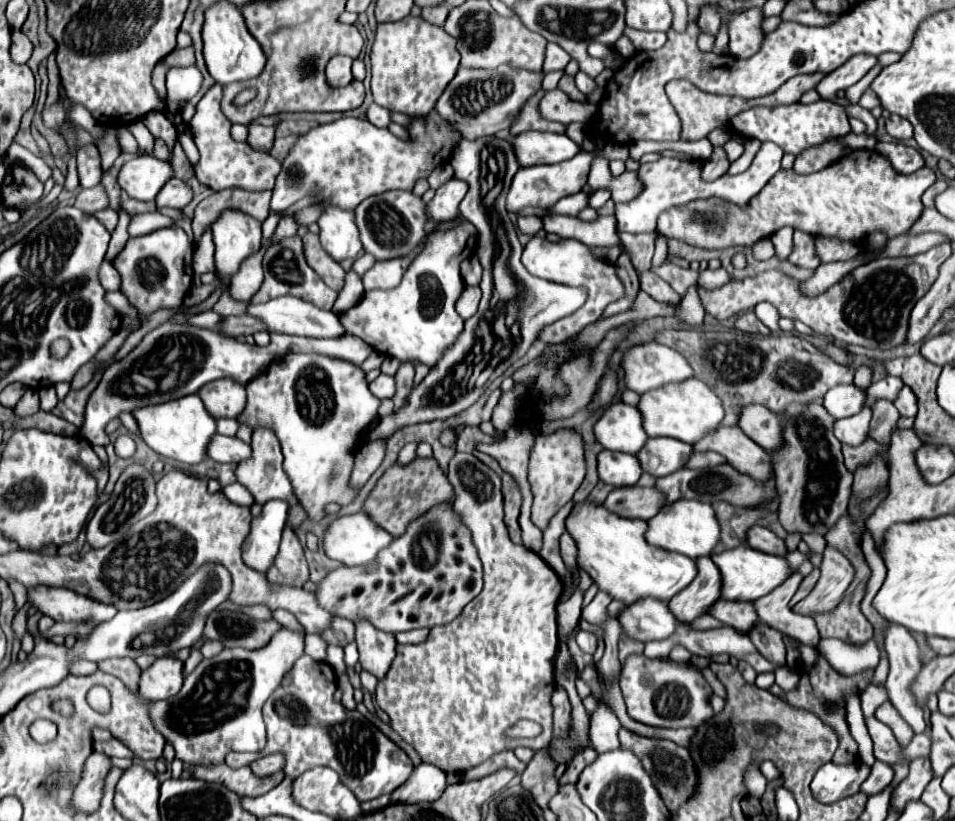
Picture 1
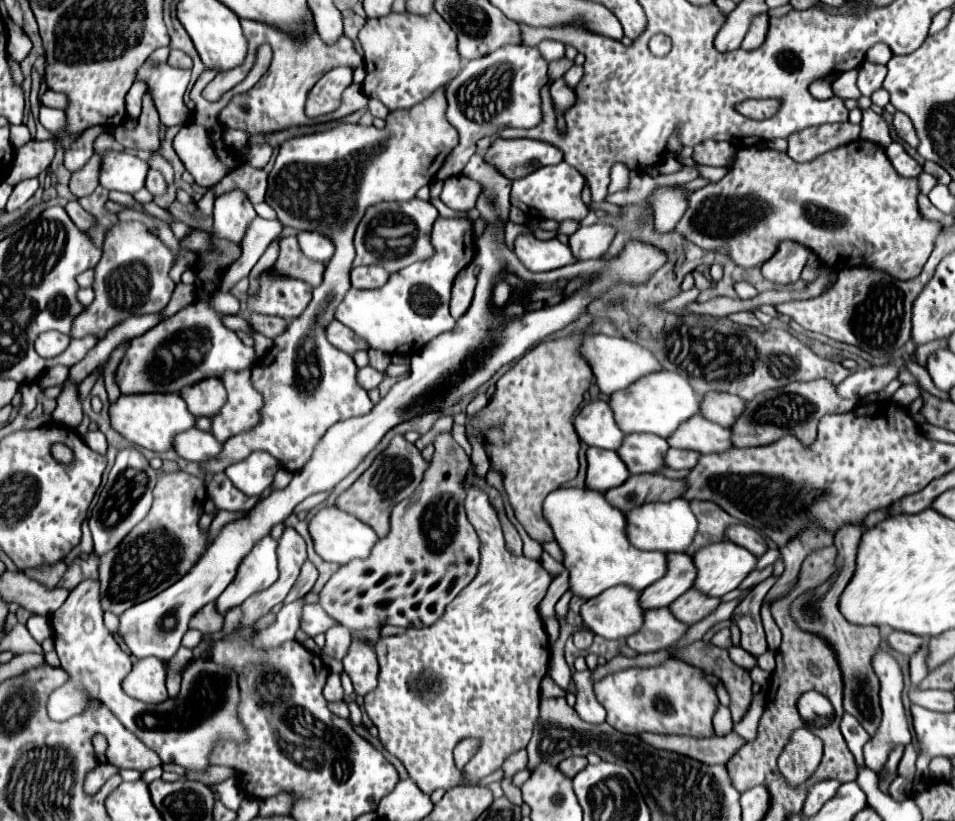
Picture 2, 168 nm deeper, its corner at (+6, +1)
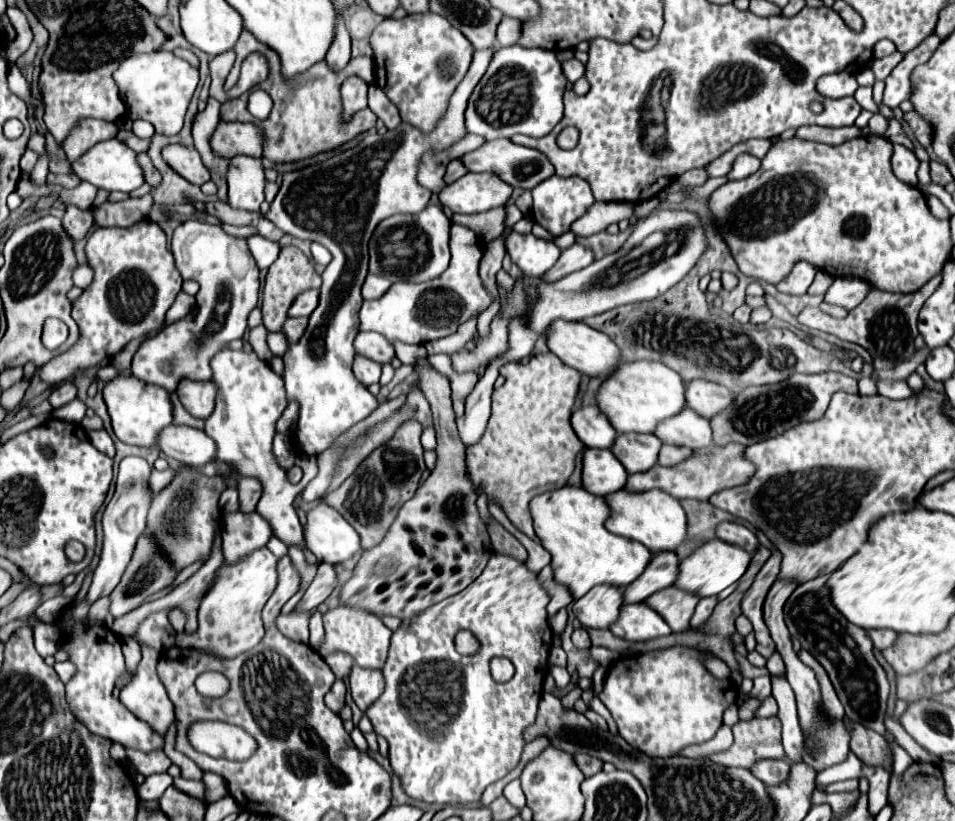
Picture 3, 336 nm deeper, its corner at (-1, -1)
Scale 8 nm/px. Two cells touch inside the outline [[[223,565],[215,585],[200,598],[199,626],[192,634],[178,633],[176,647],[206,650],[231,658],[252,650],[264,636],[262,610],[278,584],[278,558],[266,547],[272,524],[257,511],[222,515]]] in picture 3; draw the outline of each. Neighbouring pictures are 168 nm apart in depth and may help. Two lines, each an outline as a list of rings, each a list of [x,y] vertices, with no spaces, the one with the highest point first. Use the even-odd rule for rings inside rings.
[[[257,511],[222,515],[223,565],[232,566],[251,552],[264,548],[272,536],[272,524]]]
[[[259,548],[244,560],[218,570],[215,585],[200,598],[199,626],[192,634],[178,633],[176,647],[206,650],[222,658],[231,658],[252,650],[264,636],[262,610],[278,584],[278,558],[269,548]]]

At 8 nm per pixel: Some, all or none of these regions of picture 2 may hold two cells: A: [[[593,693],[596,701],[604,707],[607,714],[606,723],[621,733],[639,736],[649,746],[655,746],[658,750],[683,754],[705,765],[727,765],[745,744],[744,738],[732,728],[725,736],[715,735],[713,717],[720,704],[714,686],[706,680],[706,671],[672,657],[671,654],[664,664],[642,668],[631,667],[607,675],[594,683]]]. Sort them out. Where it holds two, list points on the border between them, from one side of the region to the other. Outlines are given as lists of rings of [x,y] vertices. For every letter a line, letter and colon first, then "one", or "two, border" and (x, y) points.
A: two, border (638, 735), (642, 732), (690, 735), (698, 738), (715, 735)

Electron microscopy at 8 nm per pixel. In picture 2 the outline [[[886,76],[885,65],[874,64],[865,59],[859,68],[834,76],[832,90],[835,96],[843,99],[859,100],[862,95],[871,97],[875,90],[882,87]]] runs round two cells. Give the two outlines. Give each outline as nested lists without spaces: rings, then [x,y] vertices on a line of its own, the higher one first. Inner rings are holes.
[[[868,59],[857,68],[857,85],[860,93],[865,97],[871,97],[875,90],[882,87],[884,79],[887,76],[887,67],[885,65],[874,64]]]
[[[857,69],[848,70],[834,76],[832,81],[832,90],[838,98],[859,100],[863,94],[857,85],[858,72]]]

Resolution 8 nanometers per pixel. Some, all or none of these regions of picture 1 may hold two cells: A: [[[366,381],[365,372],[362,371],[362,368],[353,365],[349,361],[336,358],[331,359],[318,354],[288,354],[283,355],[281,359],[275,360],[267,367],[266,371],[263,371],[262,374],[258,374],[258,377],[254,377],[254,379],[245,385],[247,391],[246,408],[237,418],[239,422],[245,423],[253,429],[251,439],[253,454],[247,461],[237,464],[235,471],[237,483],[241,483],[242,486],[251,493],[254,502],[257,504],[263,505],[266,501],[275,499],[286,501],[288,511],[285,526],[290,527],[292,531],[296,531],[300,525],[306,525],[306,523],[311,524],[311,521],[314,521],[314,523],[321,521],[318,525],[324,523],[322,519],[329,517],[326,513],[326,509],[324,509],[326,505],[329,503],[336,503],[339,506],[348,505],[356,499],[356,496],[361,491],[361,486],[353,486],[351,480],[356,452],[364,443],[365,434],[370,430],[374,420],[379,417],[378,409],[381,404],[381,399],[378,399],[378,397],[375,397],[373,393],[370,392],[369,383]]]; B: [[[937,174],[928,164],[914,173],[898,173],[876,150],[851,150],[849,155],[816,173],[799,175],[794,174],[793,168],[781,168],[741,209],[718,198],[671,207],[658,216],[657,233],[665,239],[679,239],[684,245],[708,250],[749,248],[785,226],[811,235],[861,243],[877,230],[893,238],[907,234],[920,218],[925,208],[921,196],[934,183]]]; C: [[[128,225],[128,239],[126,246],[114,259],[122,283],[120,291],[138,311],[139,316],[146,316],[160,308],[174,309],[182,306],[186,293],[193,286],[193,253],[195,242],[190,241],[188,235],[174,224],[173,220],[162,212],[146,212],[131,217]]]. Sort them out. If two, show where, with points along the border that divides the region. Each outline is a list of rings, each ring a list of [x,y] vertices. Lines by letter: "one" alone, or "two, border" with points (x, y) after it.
A: two, border (252, 428), (268, 426), (275, 433), (283, 456), (283, 470), (308, 522)
B: one
C: two, border (173, 224), (151, 232), (130, 238)

